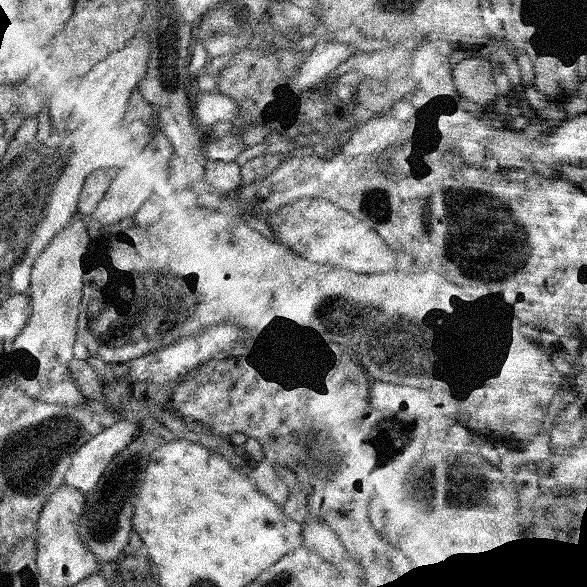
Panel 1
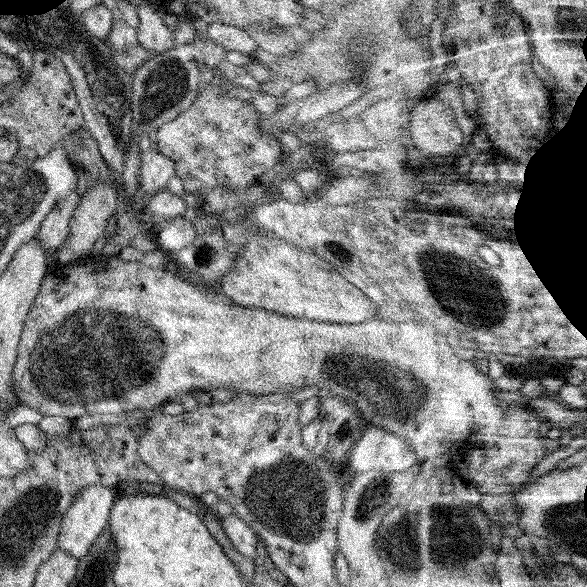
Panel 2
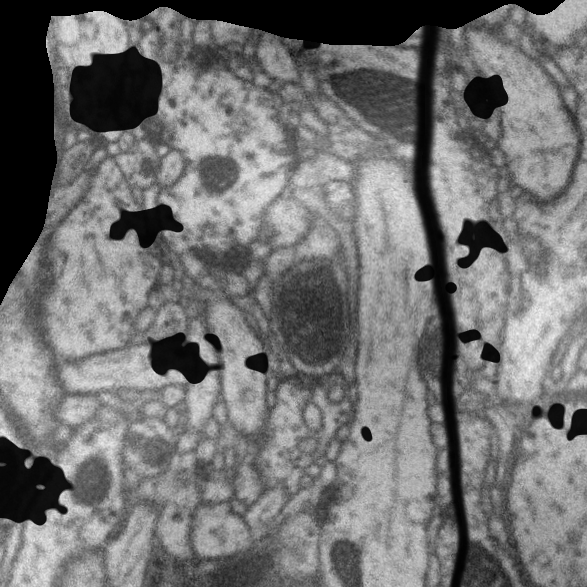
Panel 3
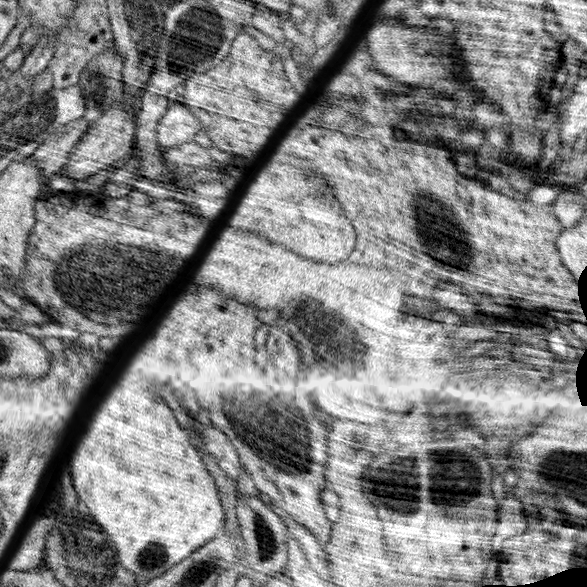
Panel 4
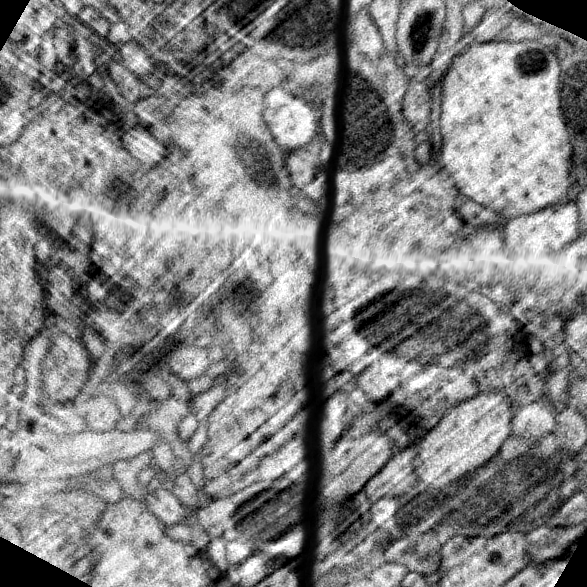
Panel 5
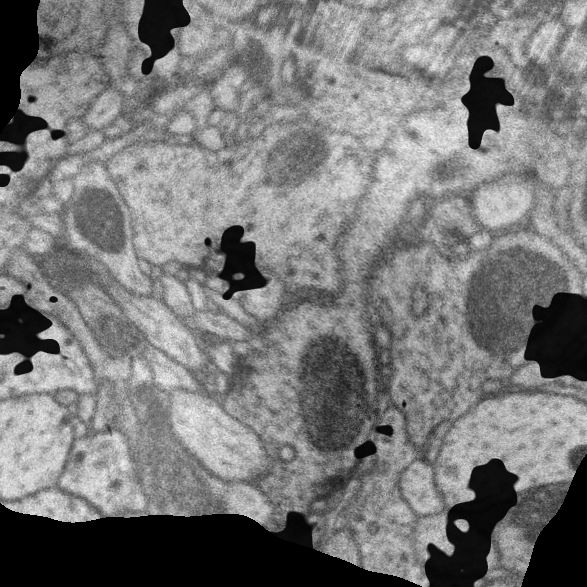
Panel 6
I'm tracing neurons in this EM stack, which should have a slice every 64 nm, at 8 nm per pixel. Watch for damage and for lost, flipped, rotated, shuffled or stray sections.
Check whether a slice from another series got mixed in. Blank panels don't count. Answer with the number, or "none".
3

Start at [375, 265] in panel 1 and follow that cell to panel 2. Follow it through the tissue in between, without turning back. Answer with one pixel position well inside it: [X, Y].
[275, 273]

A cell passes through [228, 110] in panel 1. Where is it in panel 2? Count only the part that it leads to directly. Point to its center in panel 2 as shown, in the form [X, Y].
[156, 171]

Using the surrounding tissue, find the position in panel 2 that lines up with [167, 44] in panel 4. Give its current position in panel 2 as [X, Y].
[134, 103]

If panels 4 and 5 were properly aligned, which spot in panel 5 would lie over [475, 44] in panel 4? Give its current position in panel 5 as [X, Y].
[13, 337]

